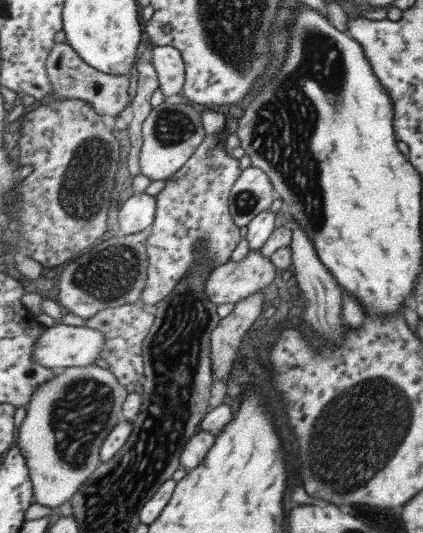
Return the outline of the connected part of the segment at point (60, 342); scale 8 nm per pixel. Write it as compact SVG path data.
M54 324L43 332L33 350L33 359L40 366L88 366L101 358L105 336L86 326Z

